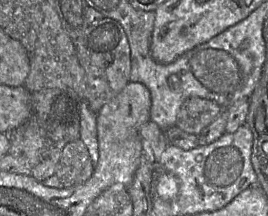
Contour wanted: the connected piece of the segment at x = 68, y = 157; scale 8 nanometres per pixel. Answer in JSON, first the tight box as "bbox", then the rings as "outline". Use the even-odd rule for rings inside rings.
{"bbox":[55,140,94,188],"outline":[[[80,140],[67,143],[57,164],[55,176],[63,188],[78,186],[93,174],[94,166],[85,144]]]}

